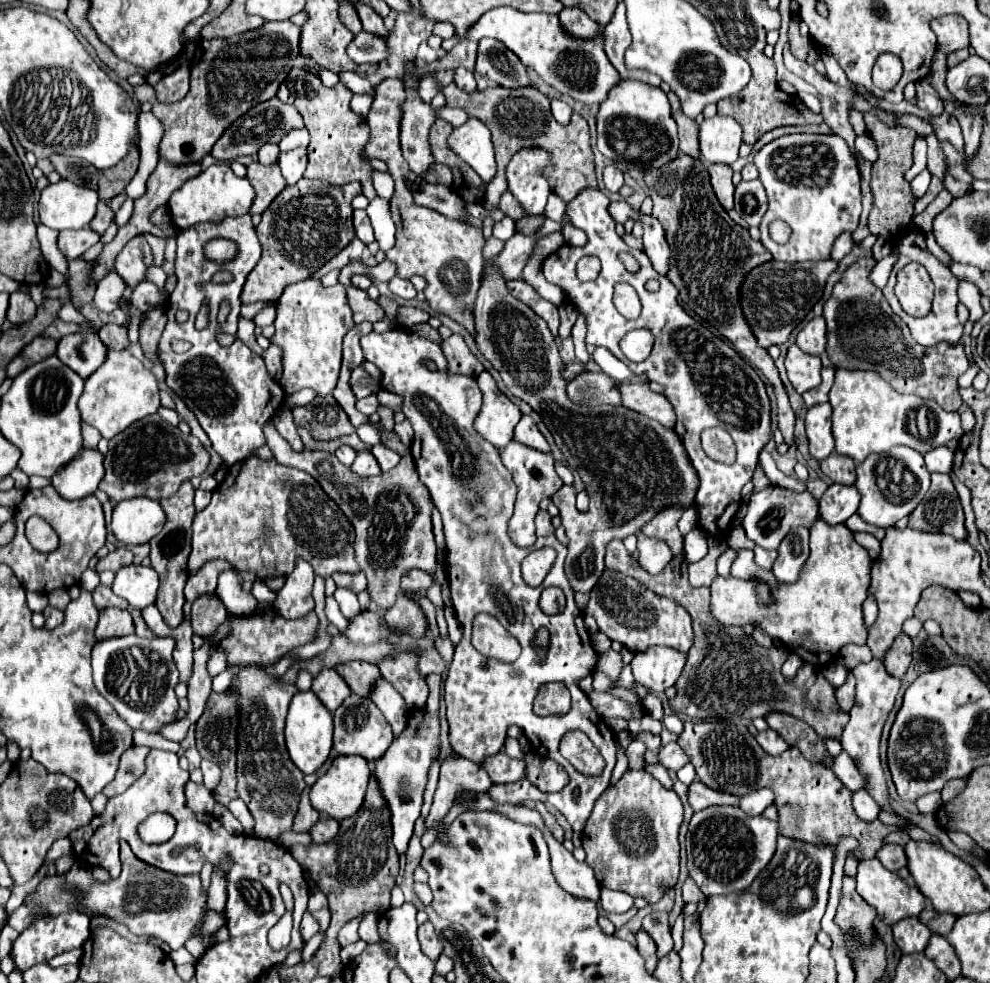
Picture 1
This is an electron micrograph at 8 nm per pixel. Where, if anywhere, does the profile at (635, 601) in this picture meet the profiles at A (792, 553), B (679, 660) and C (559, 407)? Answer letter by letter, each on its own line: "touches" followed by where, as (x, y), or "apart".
A: apart
B: touches (662, 645)
C: touches (597, 582)

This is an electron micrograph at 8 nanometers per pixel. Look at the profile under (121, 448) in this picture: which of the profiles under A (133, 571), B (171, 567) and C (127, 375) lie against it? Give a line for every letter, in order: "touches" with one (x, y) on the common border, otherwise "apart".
A: apart
B: touches (175, 490)
C: touches (131, 424)

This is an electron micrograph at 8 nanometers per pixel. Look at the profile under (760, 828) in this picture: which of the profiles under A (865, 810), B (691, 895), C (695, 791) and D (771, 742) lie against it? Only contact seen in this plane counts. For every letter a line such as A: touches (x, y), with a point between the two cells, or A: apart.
A: apart
B: touches (696, 885)
C: touches (716, 805)
D: apart

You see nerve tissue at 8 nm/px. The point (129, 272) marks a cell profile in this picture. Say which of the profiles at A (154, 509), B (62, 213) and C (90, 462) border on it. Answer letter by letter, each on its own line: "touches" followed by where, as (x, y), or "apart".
A: apart
B: apart
C: apart

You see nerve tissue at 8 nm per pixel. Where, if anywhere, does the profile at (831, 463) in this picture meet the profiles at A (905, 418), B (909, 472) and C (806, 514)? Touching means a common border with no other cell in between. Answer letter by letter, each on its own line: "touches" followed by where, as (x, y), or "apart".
A: touches (846, 456)
B: touches (855, 474)
C: apart

